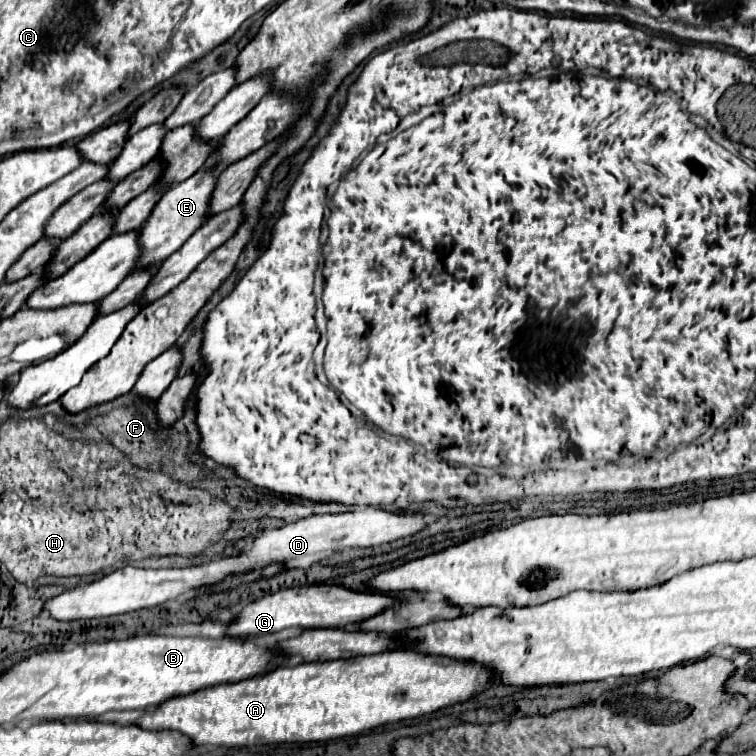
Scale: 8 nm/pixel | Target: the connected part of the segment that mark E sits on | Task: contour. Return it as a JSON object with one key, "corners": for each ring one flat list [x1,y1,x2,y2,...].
{"corners":[[205,164,199,172,195,172,189,180,183,180,167,192,167,196,161,198,161,202,155,206,149,220,141,226,141,260,139,268,147,268,147,264,159,264,167,260,173,252,177,252,189,236,195,234,195,230,201,228,201,224,207,220,207,200,211,200,211,192,215,190,217,172,213,164]]}

